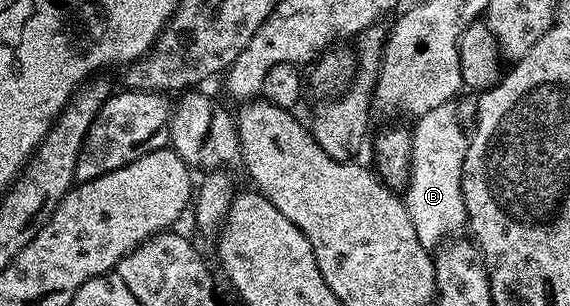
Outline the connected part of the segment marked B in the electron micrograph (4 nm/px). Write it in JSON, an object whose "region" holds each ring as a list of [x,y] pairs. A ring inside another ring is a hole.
{"region":[[[453,102],[422,114],[412,123],[413,151],[409,165],[409,180],[403,190],[403,201],[415,224],[419,244],[437,248],[452,239],[467,226],[463,200],[463,160],[467,156],[467,132],[458,122],[457,107]]]}

